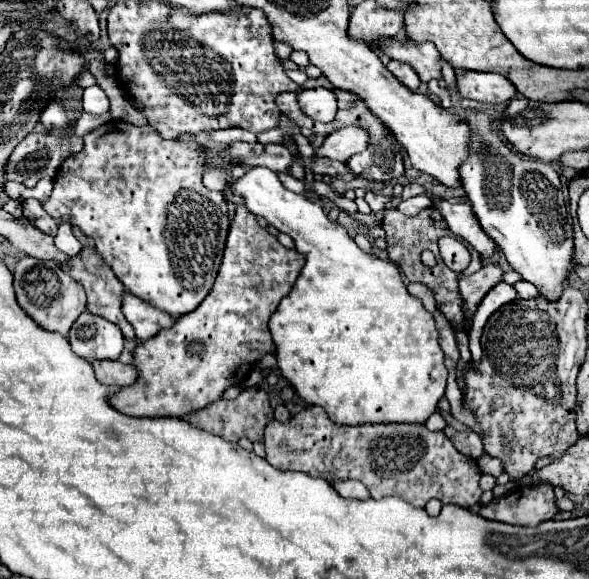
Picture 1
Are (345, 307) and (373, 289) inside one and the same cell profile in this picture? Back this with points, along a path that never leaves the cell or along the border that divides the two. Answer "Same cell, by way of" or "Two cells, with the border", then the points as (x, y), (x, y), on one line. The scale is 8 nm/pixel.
Same cell, by way of (357, 295)

